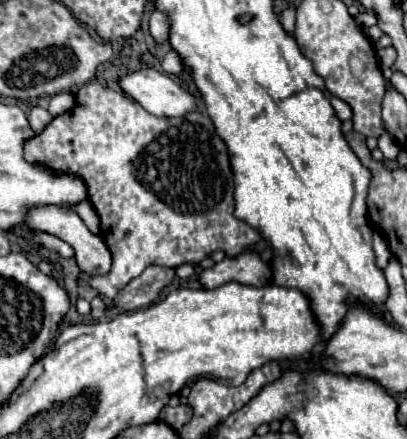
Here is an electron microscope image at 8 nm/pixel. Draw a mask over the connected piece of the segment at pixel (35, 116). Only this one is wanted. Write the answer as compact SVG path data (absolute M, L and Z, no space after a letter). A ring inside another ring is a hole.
M34 106L32 110L30 110L30 114L28 114L28 122L30 122L30 126L32 126L32 130L38 134L38 132L42 132L42 128L48 124L52 120L52 114L46 110L46 108L42 108L42 106Z

